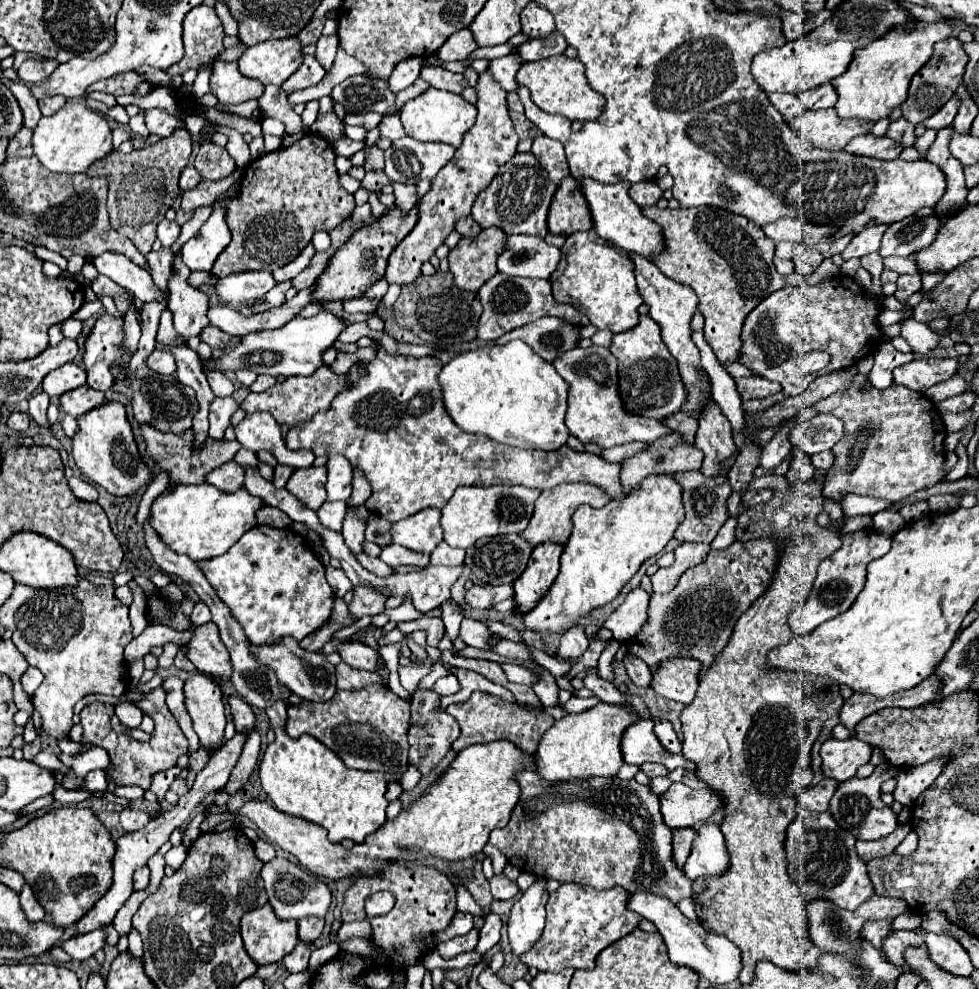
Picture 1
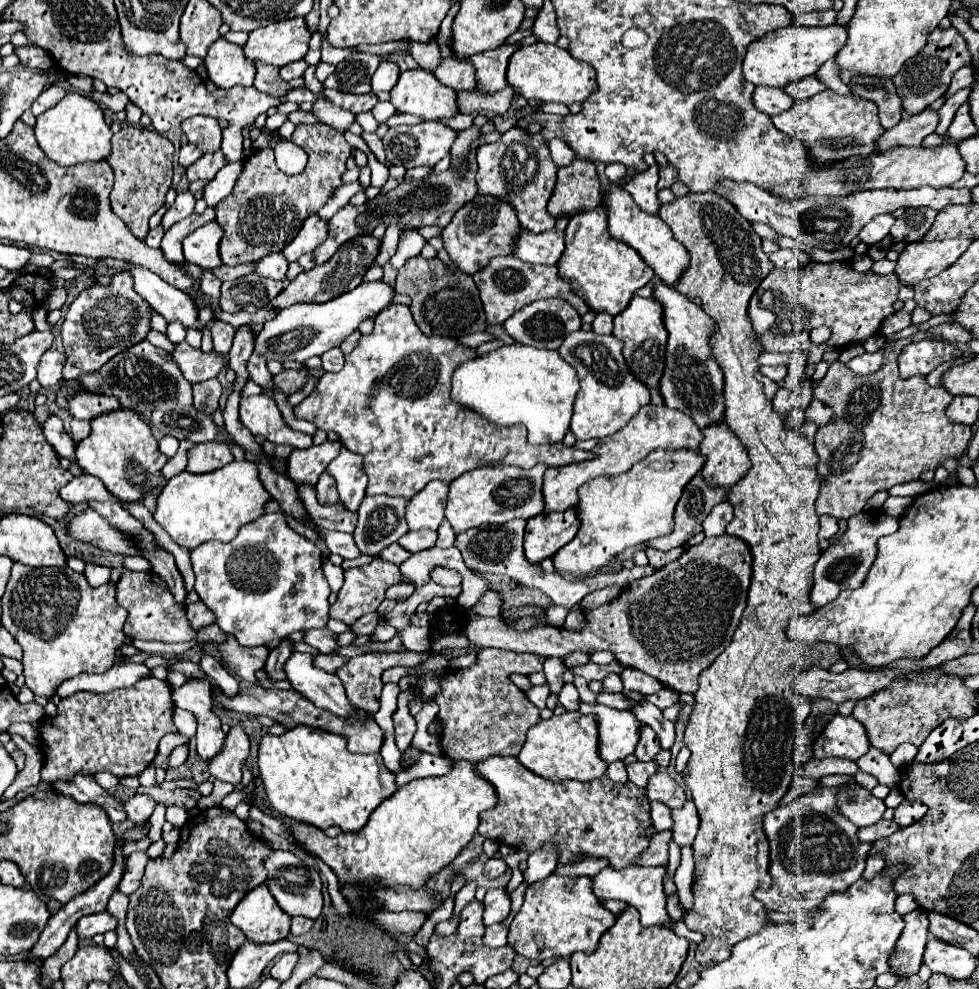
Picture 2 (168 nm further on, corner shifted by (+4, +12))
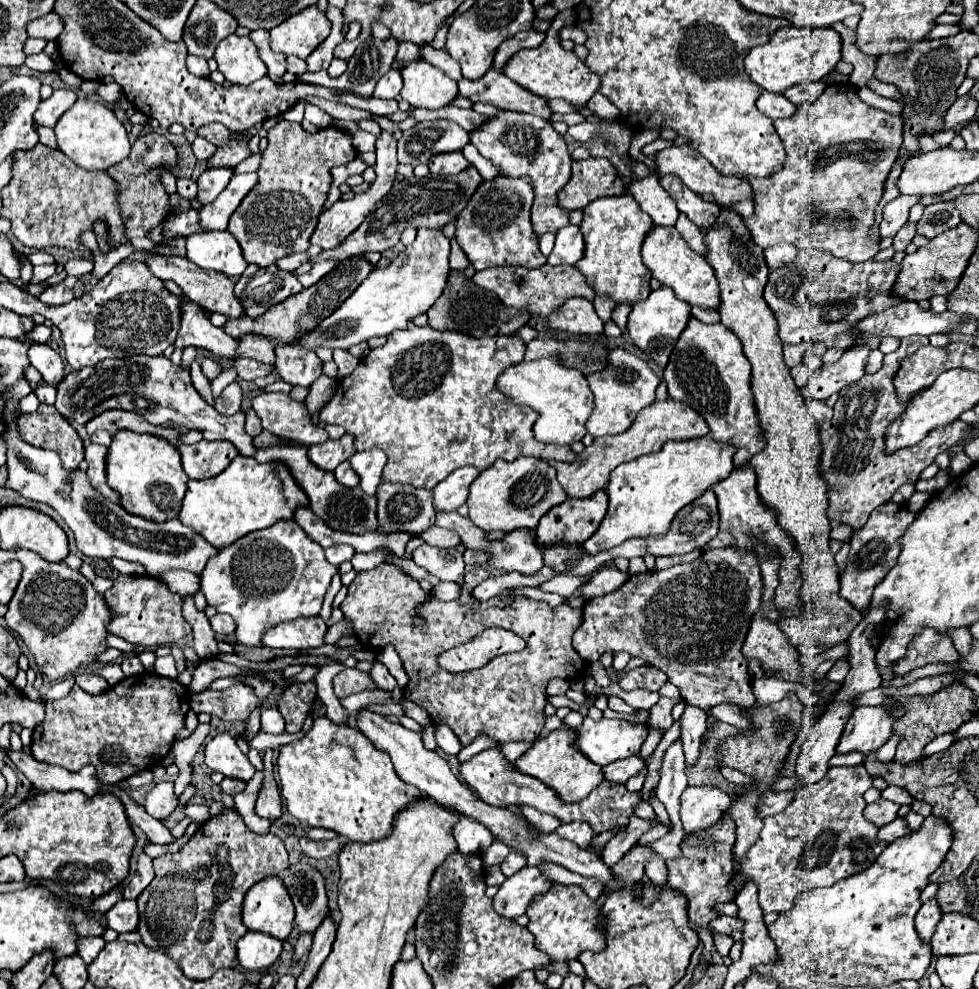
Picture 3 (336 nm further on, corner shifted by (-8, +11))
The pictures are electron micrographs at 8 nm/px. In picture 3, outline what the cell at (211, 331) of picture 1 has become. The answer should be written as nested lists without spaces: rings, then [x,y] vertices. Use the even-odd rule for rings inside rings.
[[[255,333],[247,335],[247,337],[239,337],[239,353],[237,357],[249,357],[249,359],[257,359],[261,363],[275,363],[275,343],[259,337]]]

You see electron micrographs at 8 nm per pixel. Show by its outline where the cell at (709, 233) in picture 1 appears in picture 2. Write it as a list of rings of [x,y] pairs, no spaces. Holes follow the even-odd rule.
[[[697,192],[697,194],[687,194],[687,196],[683,196],[683,198],[675,198],[671,204],[665,204],[661,210],[659,210],[659,216],[663,218],[663,222],[671,228],[671,232],[673,232],[673,236],[689,250],[689,254],[691,254],[691,264],[689,264],[689,268],[685,270],[685,274],[681,276],[681,280],[679,280],[679,286],[677,286],[677,290],[679,292],[685,292],[687,296],[697,296],[699,300],[701,300],[701,308],[717,322],[717,332],[715,332],[715,336],[713,336],[713,340],[711,340],[711,346],[713,346],[713,354],[715,354],[715,358],[717,358],[717,362],[719,362],[719,366],[721,366],[721,370],[723,370],[723,374],[725,374],[725,424],[733,430],[733,434],[743,442],[743,446],[745,446],[745,450],[747,450],[747,454],[749,454],[749,458],[751,458],[751,468],[749,468],[749,472],[743,476],[743,480],[739,480],[737,484],[735,484],[735,488],[731,488],[731,494],[729,494],[729,502],[733,504],[733,510],[735,510],[735,516],[733,516],[733,520],[727,524],[727,534],[731,534],[731,536],[739,536],[743,542],[747,542],[747,546],[751,548],[751,556],[753,556],[753,574],[751,574],[751,588],[749,588],[749,600],[747,600],[747,608],[745,608],[745,612],[743,612],[743,618],[741,618],[741,624],[739,624],[739,628],[737,628],[737,632],[735,632],[735,636],[733,636],[733,644],[731,646],[727,646],[725,648],[725,652],[699,676],[699,690],[697,690],[697,694],[695,694],[695,708],[693,708],[693,714],[691,714],[691,720],[689,720],[689,726],[687,726],[687,730],[685,730],[685,746],[691,750],[691,760],[689,760],[689,766],[687,766],[687,776],[685,776],[685,782],[687,782],[687,786],[689,786],[689,790],[691,790],[691,794],[693,794],[693,802],[695,802],[695,806],[697,806],[697,812],[699,812],[699,834],[697,834],[697,838],[695,838],[695,842],[693,842],[693,850],[695,850],[695,892],[693,892],[693,896],[695,896],[695,906],[693,906],[693,910],[685,916],[685,926],[689,928],[689,930],[697,930],[697,932],[701,932],[703,936],[705,936],[705,940],[697,946],[697,950],[695,950],[695,958],[697,958],[697,962],[699,964],[717,964],[717,962],[721,962],[721,960],[725,960],[727,956],[731,956],[731,948],[739,942],[739,940],[743,940],[743,938],[747,938],[747,936],[751,936],[751,934],[755,934],[755,932],[759,932],[759,928],[761,926],[767,926],[769,922],[765,920],[765,908],[753,898],[753,890],[755,888],[759,888],[759,884],[763,884],[763,880],[767,880],[767,840],[763,840],[763,816],[767,814],[767,812],[771,812],[771,810],[775,810],[777,808],[777,804],[779,804],[779,800],[781,800],[781,796],[789,790],[789,784],[791,784],[791,778],[793,778],[793,772],[795,772],[795,766],[793,766],[793,760],[791,760],[791,754],[793,754],[793,738],[795,738],[795,734],[797,734],[797,730],[803,726],[803,722],[805,722],[805,718],[809,716],[809,712],[811,712],[811,700],[809,698],[803,698],[803,696],[799,696],[797,692],[795,692],[795,688],[793,688],[793,684],[791,684],[791,680],[795,680],[795,670],[797,668],[801,668],[801,666],[821,666],[821,668],[829,668],[833,662],[837,662],[841,656],[839,656],[839,648],[835,646],[835,644],[831,644],[831,642],[817,642],[817,644],[809,644],[809,642],[799,642],[799,640],[789,640],[787,638],[787,624],[793,620],[793,616],[795,616],[795,610],[799,612],[799,614],[813,614],[815,610],[817,610],[817,606],[813,606],[811,604],[811,600],[809,600],[809,592],[811,592],[811,586],[813,586],[813,566],[815,566],[815,562],[819,560],[819,556],[821,556],[821,550],[819,550],[819,538],[817,538],[817,532],[819,532],[819,514],[815,512],[815,496],[819,496],[819,476],[817,476],[817,470],[815,470],[815,464],[817,464],[817,454],[815,454],[815,446],[799,432],[799,430],[793,430],[793,428],[787,428],[785,426],[785,420],[783,420],[783,414],[779,414],[777,410],[773,410],[773,404],[771,404],[771,400],[773,400],[773,396],[775,396],[775,392],[777,392],[777,382],[773,382],[773,380],[769,380],[769,378],[765,378],[761,372],[759,372],[759,362],[757,362],[757,358],[763,354],[763,344],[761,344],[761,340],[759,340],[759,336],[753,332],[753,326],[751,326],[751,320],[749,320],[749,316],[747,316],[747,306],[749,306],[749,298],[751,298],[751,294],[755,292],[755,288],[759,286],[759,282],[773,270],[773,264],[771,264],[771,260],[765,256],[765,252],[761,250],[761,238],[753,232],[753,228],[751,228],[751,224],[743,218],[743,216],[739,216],[739,212],[735,212],[735,206],[733,204],[727,204],[727,200],[723,200],[721,196],[715,196],[713,192]]]

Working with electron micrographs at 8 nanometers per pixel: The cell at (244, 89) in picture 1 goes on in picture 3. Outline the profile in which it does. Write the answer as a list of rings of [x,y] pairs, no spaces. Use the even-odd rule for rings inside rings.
[[[229,35],[223,39],[215,49],[215,61],[231,85],[251,85],[267,75],[267,69],[249,37]]]

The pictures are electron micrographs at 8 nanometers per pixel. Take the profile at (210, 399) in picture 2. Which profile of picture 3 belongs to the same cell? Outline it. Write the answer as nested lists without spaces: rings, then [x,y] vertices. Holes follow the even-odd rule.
[[[231,383],[231,385],[227,385],[225,391],[215,399],[213,407],[215,407],[219,413],[225,416],[231,416],[241,410],[242,400],[243,393],[241,393],[239,383]]]

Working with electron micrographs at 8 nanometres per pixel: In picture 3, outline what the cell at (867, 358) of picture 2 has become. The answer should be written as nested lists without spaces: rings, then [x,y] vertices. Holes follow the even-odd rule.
[[[865,347],[847,349],[837,363],[823,365],[817,373],[811,375],[809,385],[805,389],[805,397],[825,401],[831,393],[837,393],[843,387],[859,381],[865,375],[865,363]]]

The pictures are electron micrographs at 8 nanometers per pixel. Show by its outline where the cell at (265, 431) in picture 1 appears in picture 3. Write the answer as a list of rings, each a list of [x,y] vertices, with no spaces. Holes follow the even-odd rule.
[[[259,393],[253,399],[253,409],[265,431],[297,441],[301,445],[321,445],[329,439],[327,431],[313,425],[303,403],[283,393]]]

